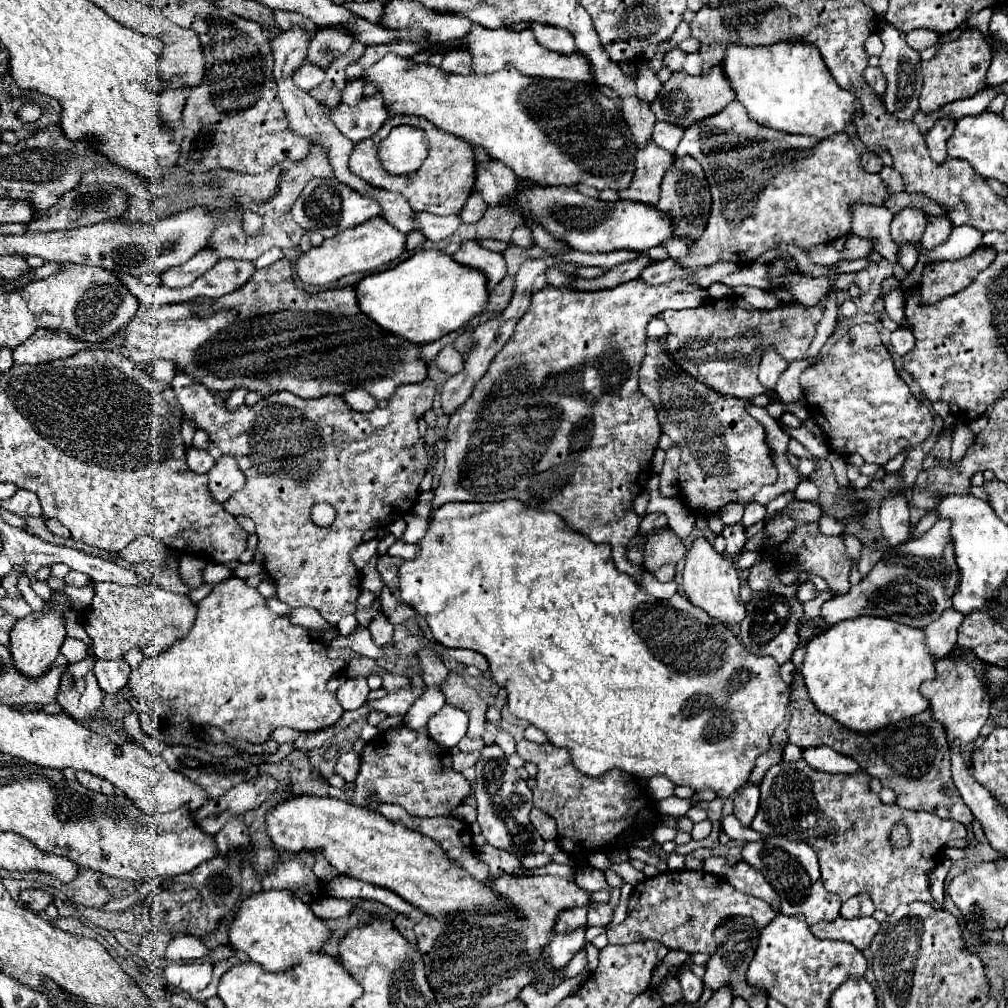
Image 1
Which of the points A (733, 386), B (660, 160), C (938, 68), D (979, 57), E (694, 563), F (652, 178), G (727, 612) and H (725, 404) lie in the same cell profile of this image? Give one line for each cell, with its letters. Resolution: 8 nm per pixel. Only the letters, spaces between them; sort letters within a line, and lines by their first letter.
A
B F
C D
E G
H

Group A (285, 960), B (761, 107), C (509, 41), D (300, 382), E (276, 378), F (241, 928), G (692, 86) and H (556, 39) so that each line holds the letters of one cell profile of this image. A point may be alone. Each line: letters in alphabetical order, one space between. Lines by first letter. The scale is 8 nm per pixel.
A F
B
C
D E
G
H

